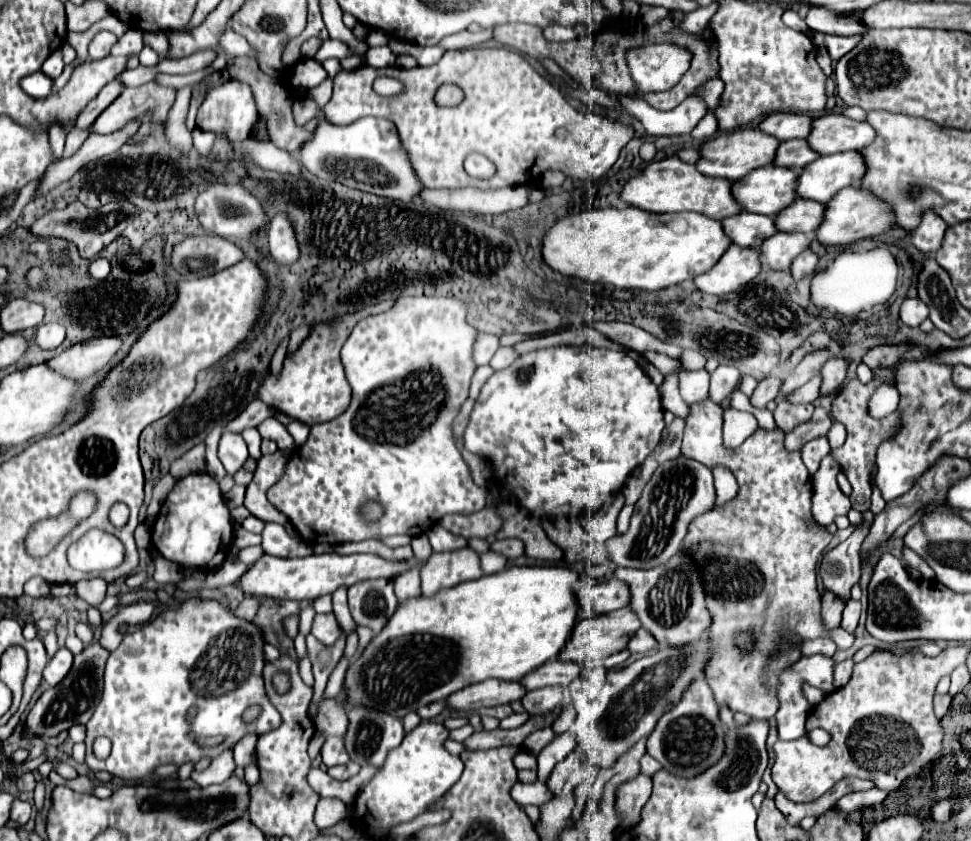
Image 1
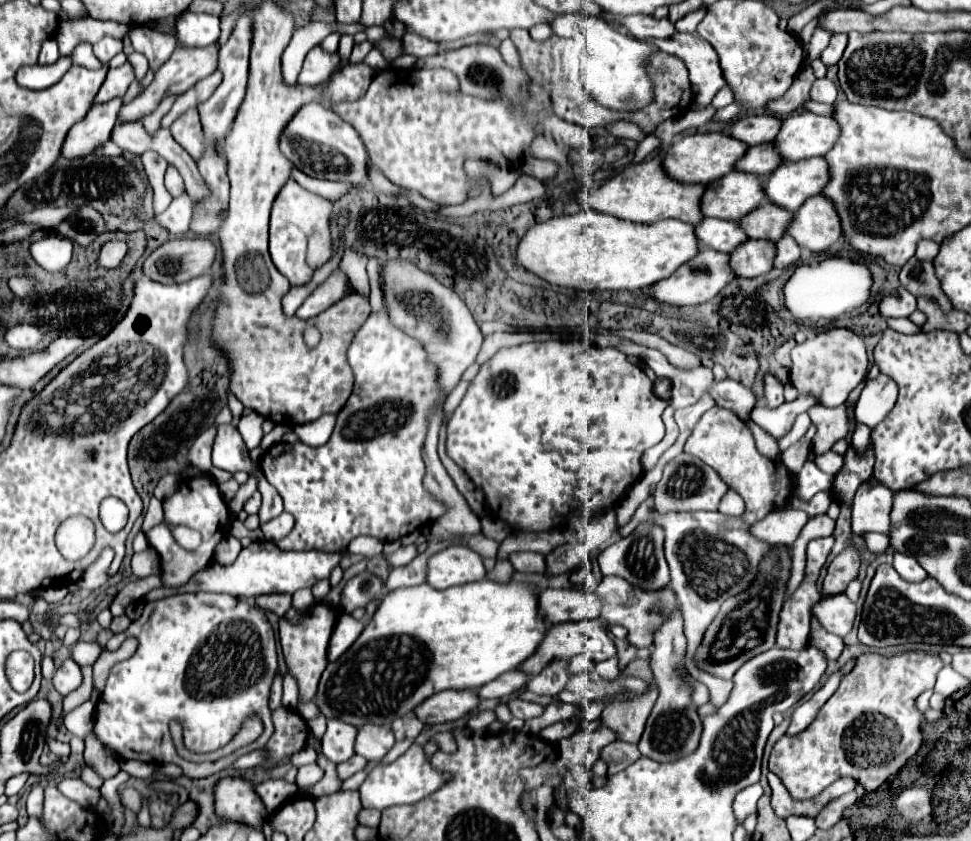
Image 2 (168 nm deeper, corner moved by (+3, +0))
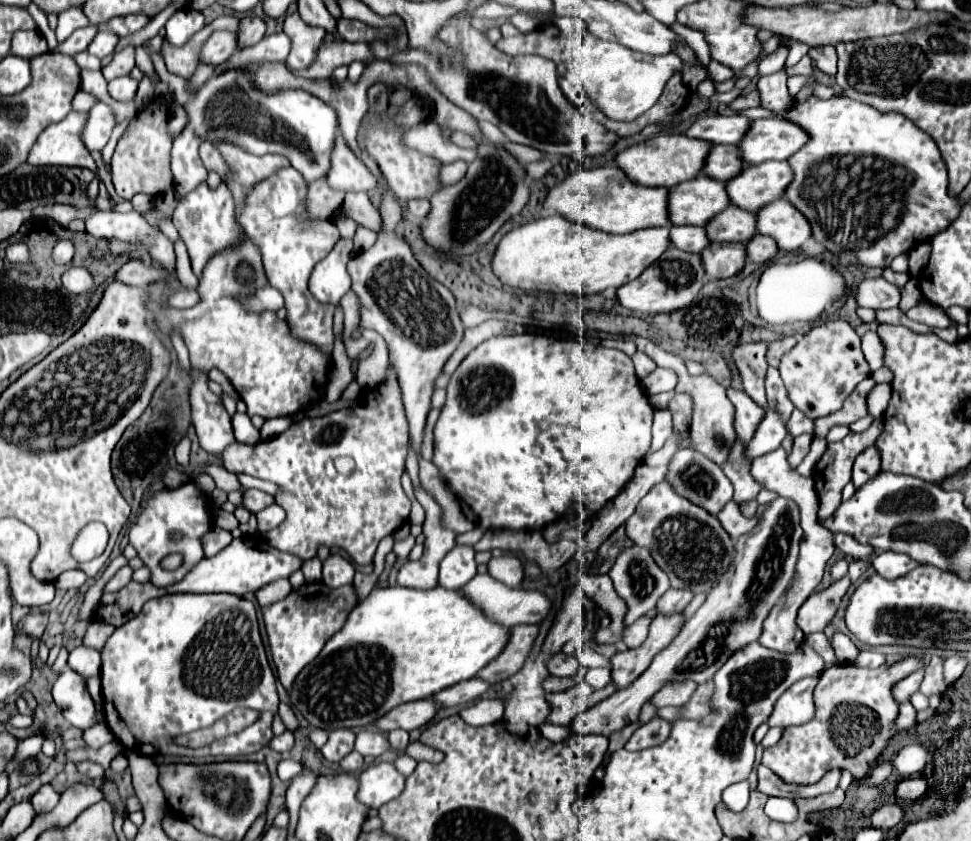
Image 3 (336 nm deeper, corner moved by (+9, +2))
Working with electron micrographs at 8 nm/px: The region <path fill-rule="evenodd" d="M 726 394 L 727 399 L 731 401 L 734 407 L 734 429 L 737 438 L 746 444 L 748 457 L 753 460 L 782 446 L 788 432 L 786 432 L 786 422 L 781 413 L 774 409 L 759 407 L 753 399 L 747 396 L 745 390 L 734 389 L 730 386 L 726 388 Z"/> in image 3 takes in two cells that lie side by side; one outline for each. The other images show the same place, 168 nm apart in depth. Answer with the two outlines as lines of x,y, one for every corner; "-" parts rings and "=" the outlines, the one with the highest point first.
726,388
727,399
731,401
734,407
734,429
737,438
748,444
759,422
765,414
766,408
759,407
753,399
747,396
745,390
=
766,408
762,421
755,430
747,448
747,456
752,460
760,455
765,455
772,450
782,446
782,442
788,436
786,432
786,422
781,413
774,409

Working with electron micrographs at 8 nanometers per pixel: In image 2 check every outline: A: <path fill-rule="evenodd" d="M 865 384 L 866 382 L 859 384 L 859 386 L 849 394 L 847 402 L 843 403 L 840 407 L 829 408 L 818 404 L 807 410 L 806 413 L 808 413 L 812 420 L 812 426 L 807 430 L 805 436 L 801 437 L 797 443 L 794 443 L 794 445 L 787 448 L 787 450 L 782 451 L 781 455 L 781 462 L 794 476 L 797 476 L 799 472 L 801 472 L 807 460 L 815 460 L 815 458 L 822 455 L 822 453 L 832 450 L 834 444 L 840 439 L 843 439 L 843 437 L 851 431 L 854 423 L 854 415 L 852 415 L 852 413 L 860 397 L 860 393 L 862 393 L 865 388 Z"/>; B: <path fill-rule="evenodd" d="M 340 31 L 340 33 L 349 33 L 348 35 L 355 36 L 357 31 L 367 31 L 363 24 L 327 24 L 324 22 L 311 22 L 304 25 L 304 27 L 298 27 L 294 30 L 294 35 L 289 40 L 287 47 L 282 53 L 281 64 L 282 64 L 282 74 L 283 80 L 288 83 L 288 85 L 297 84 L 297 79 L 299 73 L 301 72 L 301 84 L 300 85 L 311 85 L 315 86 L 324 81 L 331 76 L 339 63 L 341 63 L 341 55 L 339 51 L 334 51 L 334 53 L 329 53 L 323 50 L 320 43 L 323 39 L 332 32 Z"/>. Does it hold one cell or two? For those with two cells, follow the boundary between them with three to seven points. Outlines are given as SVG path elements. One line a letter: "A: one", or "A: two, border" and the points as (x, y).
A: two, border (812, 426), (815, 428), (815, 432), (811, 440), (810, 450), (807, 453), (808, 459)
B: two, border (319, 44), (313, 46), (306, 53), (300, 71)

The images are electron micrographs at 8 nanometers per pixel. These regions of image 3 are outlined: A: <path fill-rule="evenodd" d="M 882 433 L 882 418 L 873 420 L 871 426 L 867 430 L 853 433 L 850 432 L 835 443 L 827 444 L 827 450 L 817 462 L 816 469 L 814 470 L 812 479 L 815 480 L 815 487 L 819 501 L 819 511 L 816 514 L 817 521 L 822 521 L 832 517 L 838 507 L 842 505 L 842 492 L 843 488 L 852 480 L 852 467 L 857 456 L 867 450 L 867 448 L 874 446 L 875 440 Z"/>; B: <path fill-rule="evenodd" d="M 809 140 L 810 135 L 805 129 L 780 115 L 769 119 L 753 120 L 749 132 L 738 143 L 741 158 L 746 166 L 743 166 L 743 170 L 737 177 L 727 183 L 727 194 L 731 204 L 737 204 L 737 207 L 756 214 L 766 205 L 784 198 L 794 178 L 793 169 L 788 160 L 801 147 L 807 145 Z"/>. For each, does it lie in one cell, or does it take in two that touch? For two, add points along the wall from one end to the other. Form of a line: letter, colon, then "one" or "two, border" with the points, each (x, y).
A: one
B: two, border (787, 161), (769, 159), (746, 165)

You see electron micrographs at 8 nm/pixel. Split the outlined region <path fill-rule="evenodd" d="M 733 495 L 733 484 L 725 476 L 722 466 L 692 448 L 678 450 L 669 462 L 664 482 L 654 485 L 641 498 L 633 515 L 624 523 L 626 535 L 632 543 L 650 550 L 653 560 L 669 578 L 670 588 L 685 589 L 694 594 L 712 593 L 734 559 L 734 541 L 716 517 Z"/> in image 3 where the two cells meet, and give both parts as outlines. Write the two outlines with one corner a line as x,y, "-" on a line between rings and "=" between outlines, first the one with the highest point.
692,448
678,450
669,462
668,470
664,482
670,485
677,496
691,502
693,505
706,509
713,515
718,515
719,511
734,495
733,484
725,476
722,466
711,461
704,453
699,453
=
666,482
654,485
641,498
624,526
632,543
650,550
653,560
669,578
672,589
685,589
694,594
712,593
734,559
734,541
716,515
677,496

